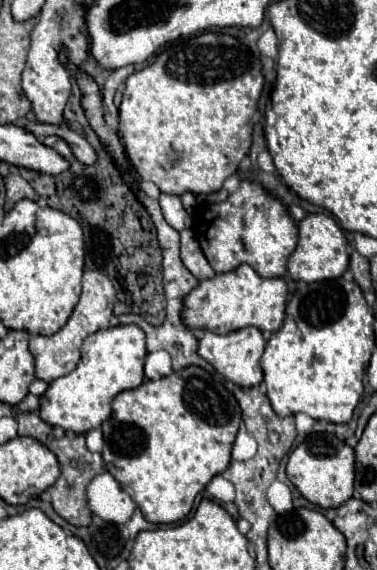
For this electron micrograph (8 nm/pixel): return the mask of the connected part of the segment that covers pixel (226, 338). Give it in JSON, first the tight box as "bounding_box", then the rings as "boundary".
{"bounding_box":[197,327,265,387],"boundary":[[[245,327],[227,335],[217,335],[211,331],[203,331],[203,337],[199,339],[199,349],[197,353],[211,363],[217,373],[221,373],[223,377],[227,377],[229,381],[233,381],[239,387],[255,387],[263,381],[263,371],[259,365],[259,359],[263,355],[265,349],[265,339],[261,335],[261,331],[257,327]]]}

